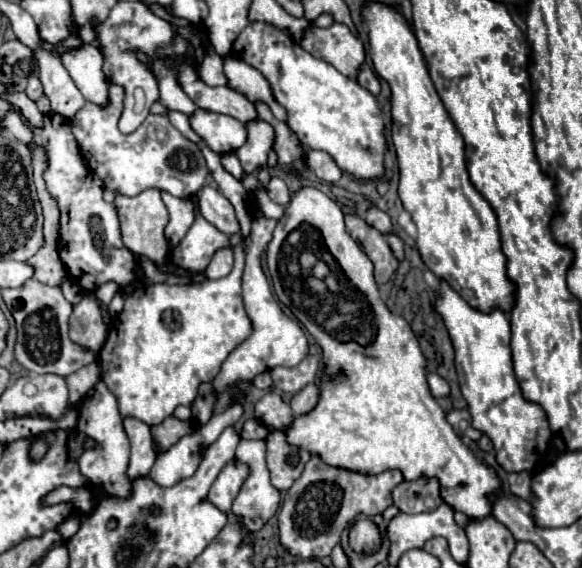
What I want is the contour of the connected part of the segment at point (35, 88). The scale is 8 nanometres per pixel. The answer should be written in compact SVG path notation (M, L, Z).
M31 75L31 77L29 77L29 83L27 83L25 93L27 93L27 97L29 97L29 99L33 99L33 101L37 101L37 99L43 95L41 81L39 81L35 75Z

